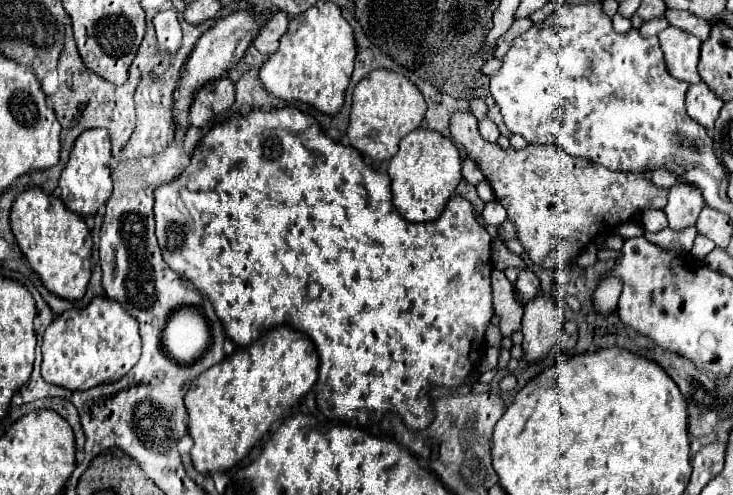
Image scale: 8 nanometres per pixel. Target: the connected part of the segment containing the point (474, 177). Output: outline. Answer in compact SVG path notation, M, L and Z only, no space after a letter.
M464 160L464 168L462 168L462 176L470 182L470 184L478 184L478 182L482 182L484 180L484 174L482 174L482 170L480 168L476 168L478 164L476 162L472 162L472 160Z

